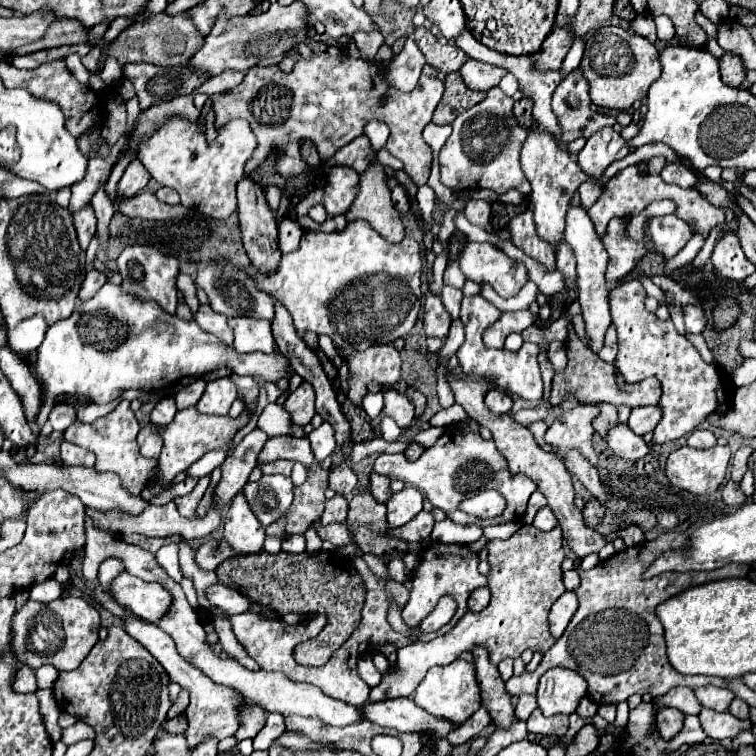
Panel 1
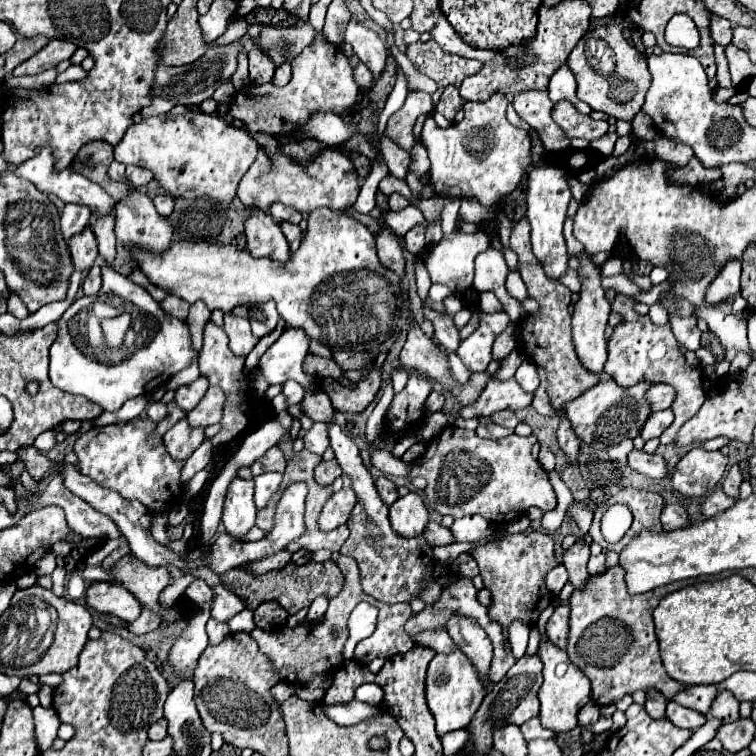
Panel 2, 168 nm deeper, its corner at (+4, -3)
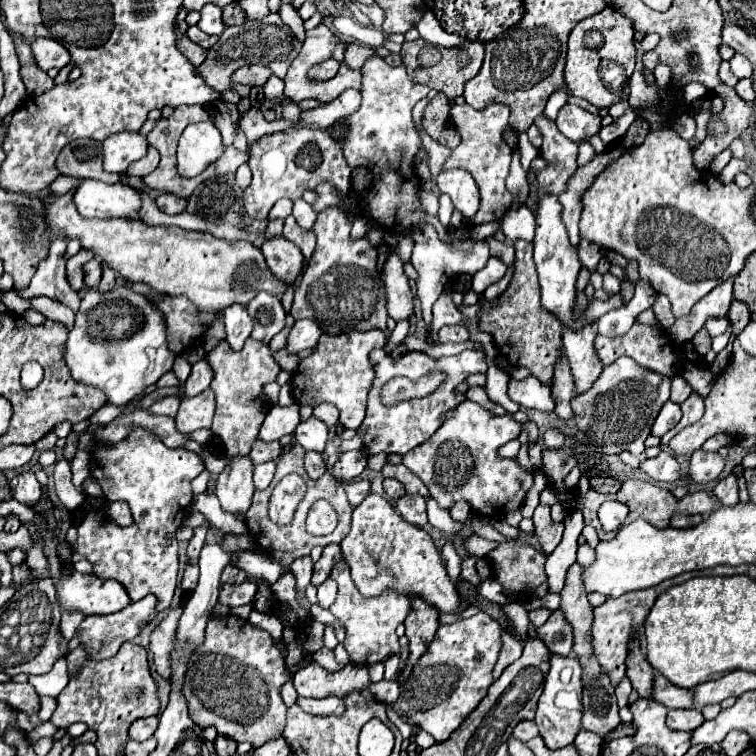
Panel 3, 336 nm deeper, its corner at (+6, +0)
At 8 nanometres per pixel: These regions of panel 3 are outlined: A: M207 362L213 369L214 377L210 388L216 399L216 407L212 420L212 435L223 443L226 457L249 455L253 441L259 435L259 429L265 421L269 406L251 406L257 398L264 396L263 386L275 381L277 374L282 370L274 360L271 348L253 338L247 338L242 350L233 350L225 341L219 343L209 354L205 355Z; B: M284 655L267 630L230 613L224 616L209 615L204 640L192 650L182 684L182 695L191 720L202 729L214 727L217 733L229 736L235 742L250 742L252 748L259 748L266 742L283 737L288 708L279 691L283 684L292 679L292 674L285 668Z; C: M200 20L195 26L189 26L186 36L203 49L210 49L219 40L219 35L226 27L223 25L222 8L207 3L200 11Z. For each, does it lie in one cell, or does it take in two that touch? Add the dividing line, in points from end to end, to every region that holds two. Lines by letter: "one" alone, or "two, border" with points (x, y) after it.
A: one
B: one
C: two, border (195, 25), (209, 35), (218, 36)

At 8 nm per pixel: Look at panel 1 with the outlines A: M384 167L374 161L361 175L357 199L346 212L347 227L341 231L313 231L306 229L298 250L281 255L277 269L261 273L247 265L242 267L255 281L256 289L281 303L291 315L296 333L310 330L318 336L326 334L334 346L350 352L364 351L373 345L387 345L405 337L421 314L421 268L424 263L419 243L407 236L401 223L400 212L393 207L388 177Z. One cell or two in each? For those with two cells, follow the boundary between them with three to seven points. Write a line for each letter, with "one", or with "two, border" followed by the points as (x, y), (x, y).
A: two, border (348, 221), (359, 218), (364, 219), (390, 243), (396, 243), (406, 235)

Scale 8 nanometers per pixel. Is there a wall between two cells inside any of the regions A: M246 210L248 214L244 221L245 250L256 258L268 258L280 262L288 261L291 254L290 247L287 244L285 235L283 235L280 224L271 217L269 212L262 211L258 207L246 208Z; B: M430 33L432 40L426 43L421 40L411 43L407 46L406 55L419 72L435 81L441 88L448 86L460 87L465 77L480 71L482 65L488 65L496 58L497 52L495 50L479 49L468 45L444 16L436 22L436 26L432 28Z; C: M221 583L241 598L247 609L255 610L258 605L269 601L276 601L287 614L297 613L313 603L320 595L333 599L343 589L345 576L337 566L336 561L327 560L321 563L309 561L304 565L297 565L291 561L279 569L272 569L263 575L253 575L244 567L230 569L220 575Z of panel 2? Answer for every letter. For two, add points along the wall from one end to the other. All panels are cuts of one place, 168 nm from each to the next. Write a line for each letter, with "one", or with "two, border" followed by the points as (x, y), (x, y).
A: one
B: two, border (432, 40), (448, 52), (475, 59), (482, 64)
C: one

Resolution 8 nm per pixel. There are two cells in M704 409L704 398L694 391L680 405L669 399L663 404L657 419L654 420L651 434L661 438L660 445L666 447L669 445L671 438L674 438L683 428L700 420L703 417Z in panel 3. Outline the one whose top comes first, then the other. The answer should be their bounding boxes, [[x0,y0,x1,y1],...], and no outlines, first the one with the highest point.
[[660,391,705,447],[651,399,682,438]]

